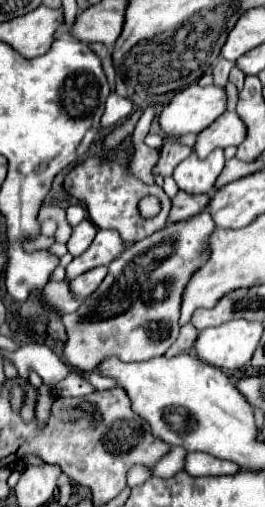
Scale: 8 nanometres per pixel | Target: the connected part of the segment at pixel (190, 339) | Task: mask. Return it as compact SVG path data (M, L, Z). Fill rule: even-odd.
M189 323L189 325L185 325L185 327L181 327L179 339L175 341L175 345L171 345L171 347L169 347L169 351L167 351L165 355L167 355L167 357L173 357L173 355L177 355L177 353L189 351L189 349L195 345L197 335L199 335L199 331L197 331L197 329L193 329L193 325L191 325L191 323Z

